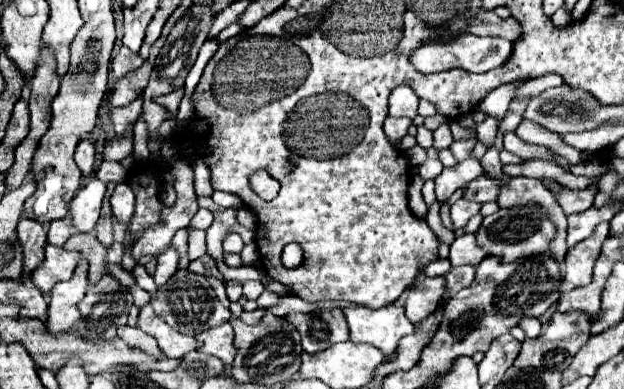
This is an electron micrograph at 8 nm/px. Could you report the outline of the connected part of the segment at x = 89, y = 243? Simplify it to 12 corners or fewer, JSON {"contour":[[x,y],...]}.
{"contour":[[76,233],[64,243],[90,263],[90,283],[112,275],[124,287],[134,275],[104,261],[106,247],[96,233]]}

